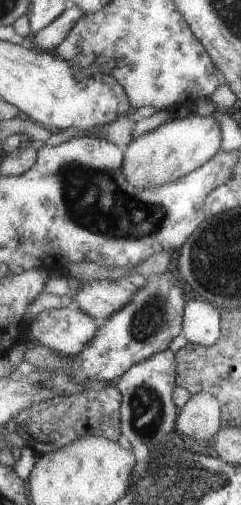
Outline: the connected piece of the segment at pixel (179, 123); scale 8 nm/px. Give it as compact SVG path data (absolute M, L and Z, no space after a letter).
M190 112L185 118L172 117L169 122L137 137L125 147L124 176L138 190L172 184L214 158L222 150L222 141L222 126L212 116Z

